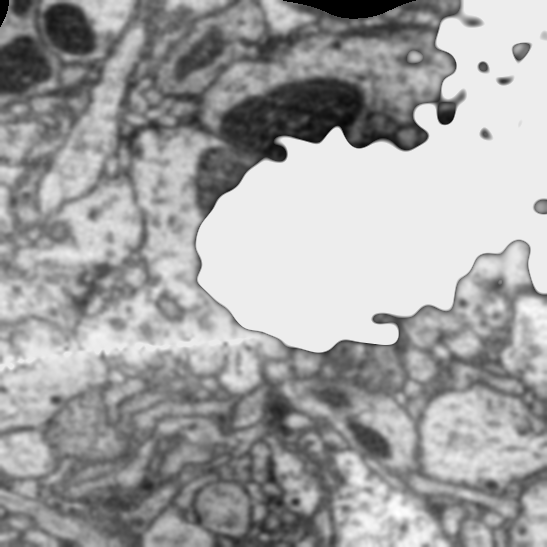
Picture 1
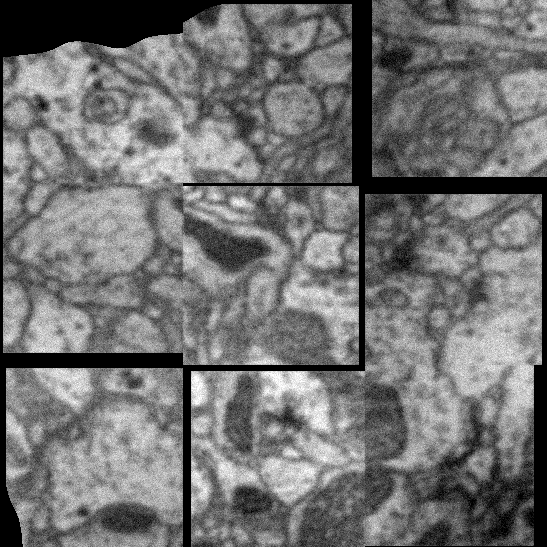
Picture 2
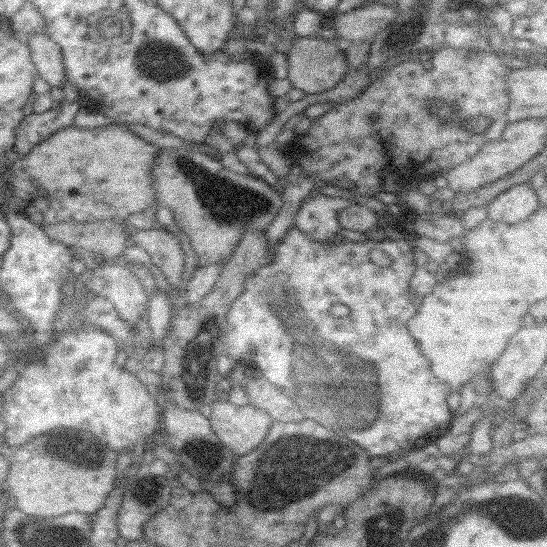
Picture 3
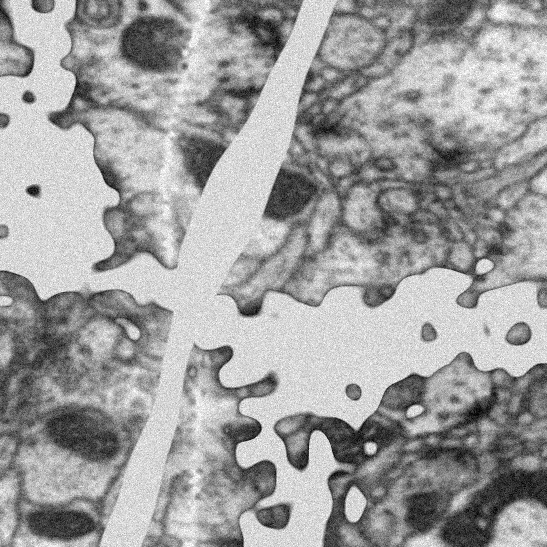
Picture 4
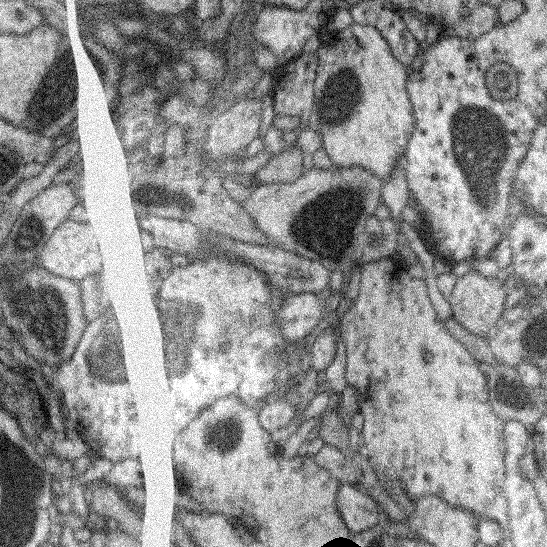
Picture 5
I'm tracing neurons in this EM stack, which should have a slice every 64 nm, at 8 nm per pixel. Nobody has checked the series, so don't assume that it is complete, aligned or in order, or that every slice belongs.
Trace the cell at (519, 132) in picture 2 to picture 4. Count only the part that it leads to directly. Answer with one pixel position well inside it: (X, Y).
(543, 134)

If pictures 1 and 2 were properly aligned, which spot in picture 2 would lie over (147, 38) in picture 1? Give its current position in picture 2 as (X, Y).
(492, 538)

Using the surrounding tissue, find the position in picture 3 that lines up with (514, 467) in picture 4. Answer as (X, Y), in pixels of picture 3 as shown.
(467, 491)

